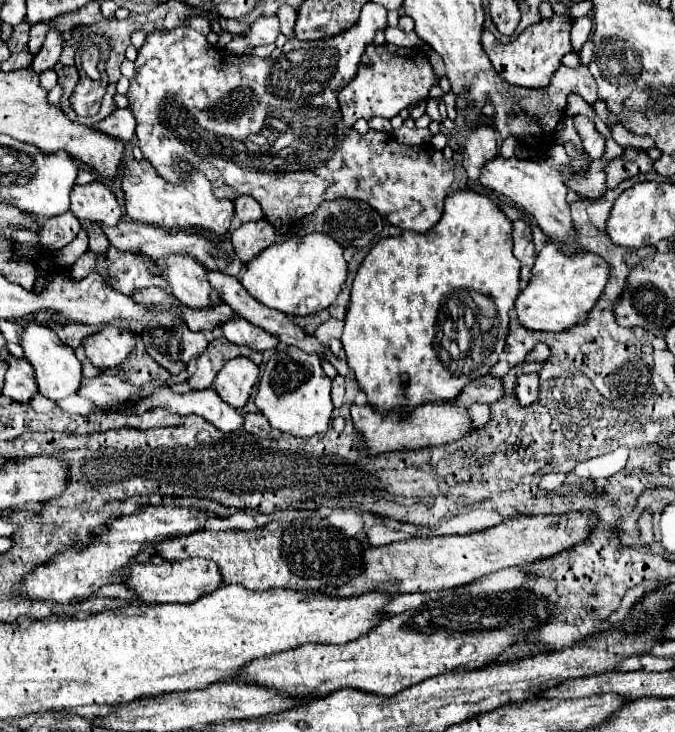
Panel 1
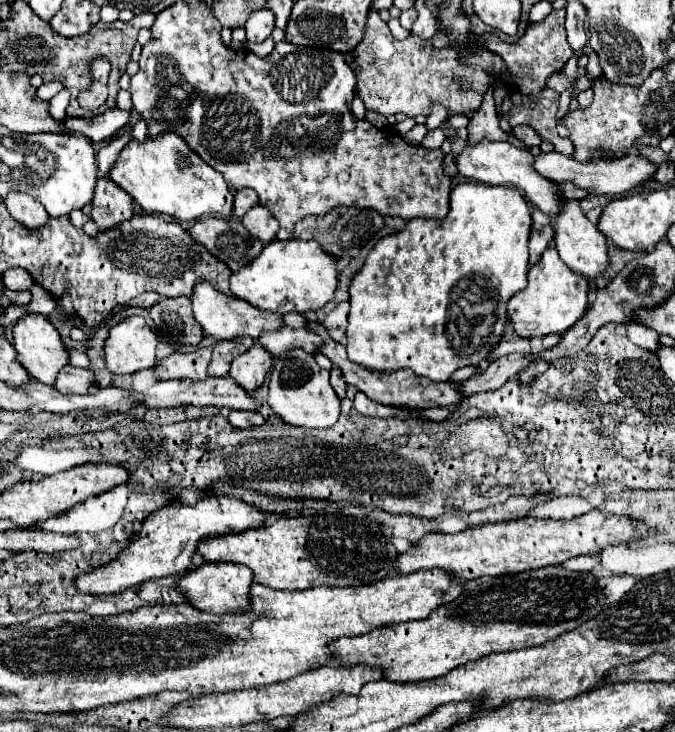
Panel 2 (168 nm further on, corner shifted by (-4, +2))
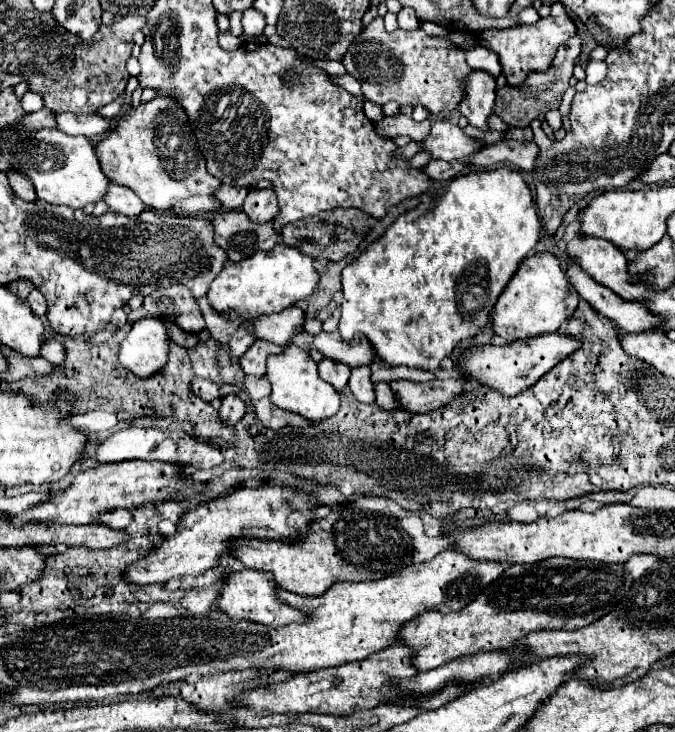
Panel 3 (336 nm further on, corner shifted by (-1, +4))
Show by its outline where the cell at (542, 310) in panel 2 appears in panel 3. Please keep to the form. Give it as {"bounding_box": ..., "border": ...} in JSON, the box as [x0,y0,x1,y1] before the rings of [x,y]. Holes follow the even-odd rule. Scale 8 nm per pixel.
{"bounding_box":[492,254,578,340],"border":[[[532,254],[522,260],[516,276],[508,282],[508,288],[500,294],[492,308],[492,328],[494,334],[504,340],[522,340],[530,336],[540,336],[546,332],[556,332],[564,320],[568,320],[578,306],[578,292],[566,280],[560,260],[554,254]]]}

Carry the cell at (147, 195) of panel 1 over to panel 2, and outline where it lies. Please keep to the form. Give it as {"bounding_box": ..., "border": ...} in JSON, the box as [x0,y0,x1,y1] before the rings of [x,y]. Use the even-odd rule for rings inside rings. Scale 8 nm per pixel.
{"bounding_box":[109,134,233,222],"border":[[[177,134],[147,138],[143,144],[131,140],[121,150],[109,176],[147,214],[167,216],[181,222],[203,216],[229,218],[233,214],[233,192],[223,176],[205,164]]]}

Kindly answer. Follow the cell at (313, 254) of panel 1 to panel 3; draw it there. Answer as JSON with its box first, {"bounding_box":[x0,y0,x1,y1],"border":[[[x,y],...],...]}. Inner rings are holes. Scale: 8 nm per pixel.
{"bounding_box":[208,244,318,322],"border":[[[276,244],[268,252],[256,252],[238,264],[226,262],[220,276],[210,284],[208,302],[218,314],[230,316],[230,320],[246,322],[262,314],[282,312],[284,308],[296,304],[298,300],[308,298],[318,284],[318,272],[310,256],[300,254],[296,248],[286,244]]]}

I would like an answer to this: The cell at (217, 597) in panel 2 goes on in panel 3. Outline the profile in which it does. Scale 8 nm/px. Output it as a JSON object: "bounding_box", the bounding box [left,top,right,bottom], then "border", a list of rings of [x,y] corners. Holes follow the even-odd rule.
{"bounding_box":[216,568,306,628],"border":[[[248,568],[242,572],[234,572],[226,578],[216,604],[232,620],[248,620],[248,622],[258,622],[258,624],[272,626],[272,628],[280,628],[280,626],[286,626],[292,622],[304,622],[306,620],[304,612],[284,604],[276,596],[276,592],[278,592],[278,584],[276,584],[276,580],[272,580],[272,574]]]}

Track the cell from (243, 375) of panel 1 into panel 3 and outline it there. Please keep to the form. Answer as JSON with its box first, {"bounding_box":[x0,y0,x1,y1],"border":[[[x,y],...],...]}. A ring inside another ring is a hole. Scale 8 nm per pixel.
{"bounding_box":[240,340,284,376],"border":[[[256,340],[252,348],[240,358],[240,366],[250,376],[264,376],[266,374],[266,358],[270,354],[280,354],[284,348],[276,344],[268,344],[266,340]]]}

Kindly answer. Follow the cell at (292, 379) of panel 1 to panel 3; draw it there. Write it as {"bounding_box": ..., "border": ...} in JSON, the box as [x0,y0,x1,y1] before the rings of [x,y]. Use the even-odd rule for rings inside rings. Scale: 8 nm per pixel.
{"bounding_box":[266,346,340,422],"border":[[[288,346],[282,354],[270,356],[266,378],[272,384],[270,400],[272,400],[272,404],[276,404],[282,410],[300,414],[312,422],[322,422],[322,420],[334,416],[340,408],[340,396],[338,396],[336,388],[318,376],[318,366],[304,348]]]}

